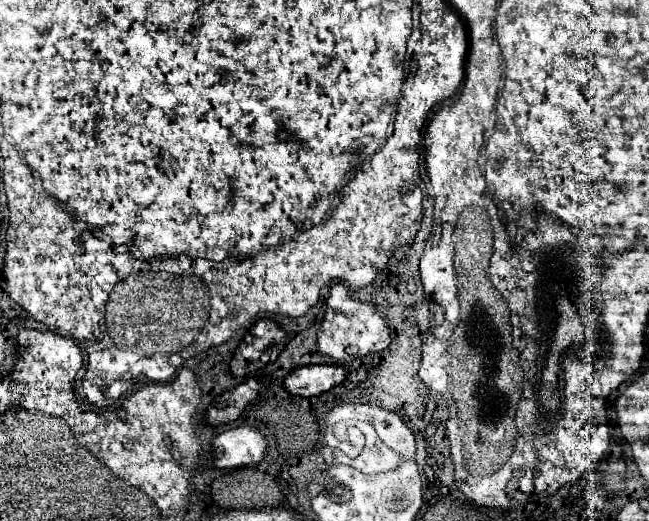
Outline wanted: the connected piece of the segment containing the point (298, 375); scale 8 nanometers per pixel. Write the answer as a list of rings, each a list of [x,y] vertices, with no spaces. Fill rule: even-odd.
[[[335,364],[303,366],[299,370],[293,370],[291,376],[283,382],[283,386],[297,396],[305,396],[305,398],[319,396],[345,382],[347,374],[349,374],[347,366],[335,366]]]

